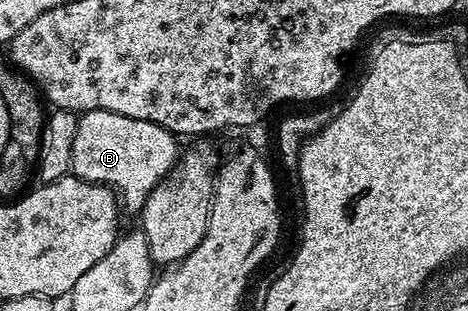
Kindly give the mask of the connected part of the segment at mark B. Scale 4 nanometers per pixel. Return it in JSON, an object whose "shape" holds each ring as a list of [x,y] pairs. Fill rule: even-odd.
{"shape":[[[84,110],[78,115],[78,120],[70,173],[86,182],[111,187],[122,209],[138,215],[149,194],[175,169],[181,153],[180,139],[161,128],[161,124],[133,120],[117,112]]]}

